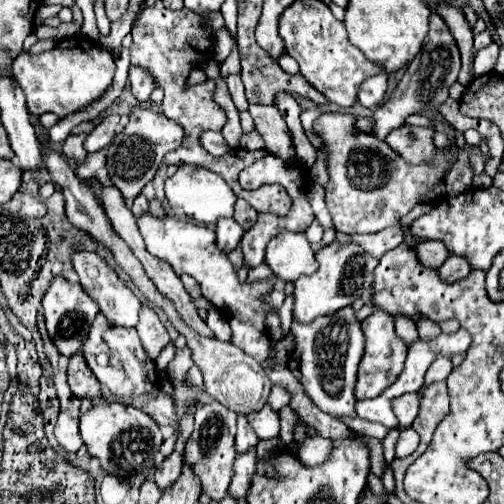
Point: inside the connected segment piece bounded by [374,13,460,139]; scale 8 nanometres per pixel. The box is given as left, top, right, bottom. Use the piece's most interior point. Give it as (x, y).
(424, 87)

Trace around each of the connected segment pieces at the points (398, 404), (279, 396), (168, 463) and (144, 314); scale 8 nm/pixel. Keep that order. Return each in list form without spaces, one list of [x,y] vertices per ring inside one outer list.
[[[406,393],[392,400],[392,409],[396,411],[396,417],[398,417],[400,427],[412,425],[412,421],[416,419],[416,415],[420,411],[420,405],[418,403],[420,401],[418,401],[418,397],[414,393]]]
[[[274,387],[272,393],[270,393],[270,397],[268,397],[268,405],[270,405],[274,411],[280,411],[280,409],[286,407],[288,403],[290,403],[290,395],[288,395],[284,389]]]
[[[172,453],[170,457],[164,459],[164,463],[156,469],[154,473],[154,481],[160,489],[168,489],[170,485],[174,485],[178,481],[182,473],[182,455],[180,453]]]
[[[142,305],[140,323],[136,325],[136,331],[140,335],[140,341],[144,343],[144,351],[148,353],[148,359],[156,361],[160,351],[170,343],[170,335],[160,323],[158,315],[148,305]]]

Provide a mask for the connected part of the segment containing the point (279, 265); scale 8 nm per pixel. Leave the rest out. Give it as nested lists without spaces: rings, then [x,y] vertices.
[[[278,233],[268,243],[264,261],[272,273],[286,283],[296,281],[302,275],[312,275],[318,269],[314,249],[304,233]]]

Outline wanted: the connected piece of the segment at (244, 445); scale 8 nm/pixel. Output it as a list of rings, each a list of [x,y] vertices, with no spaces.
[[[238,415],[238,431],[236,431],[236,453],[244,453],[258,443],[254,429],[248,425],[244,415]]]

